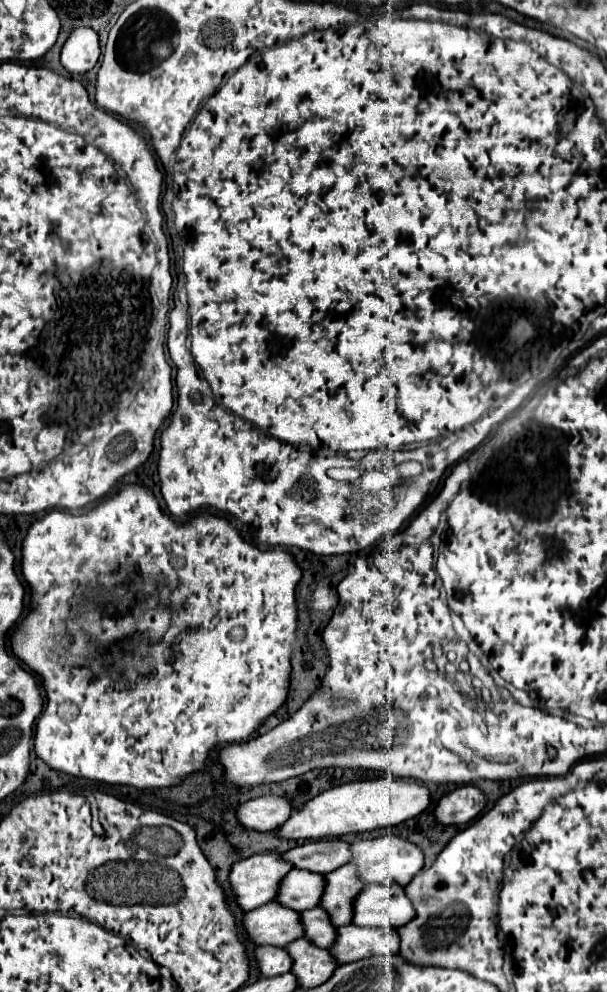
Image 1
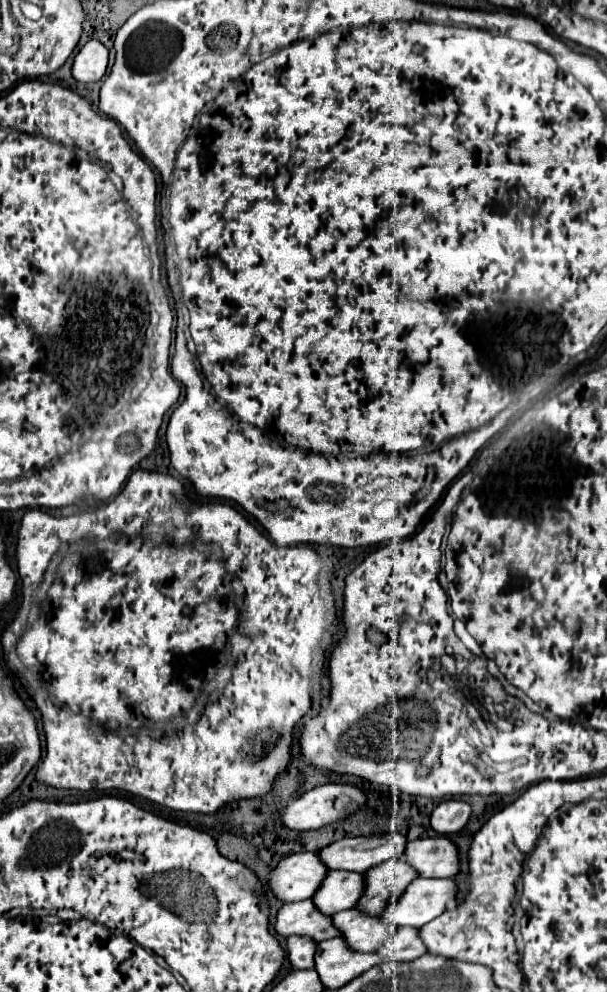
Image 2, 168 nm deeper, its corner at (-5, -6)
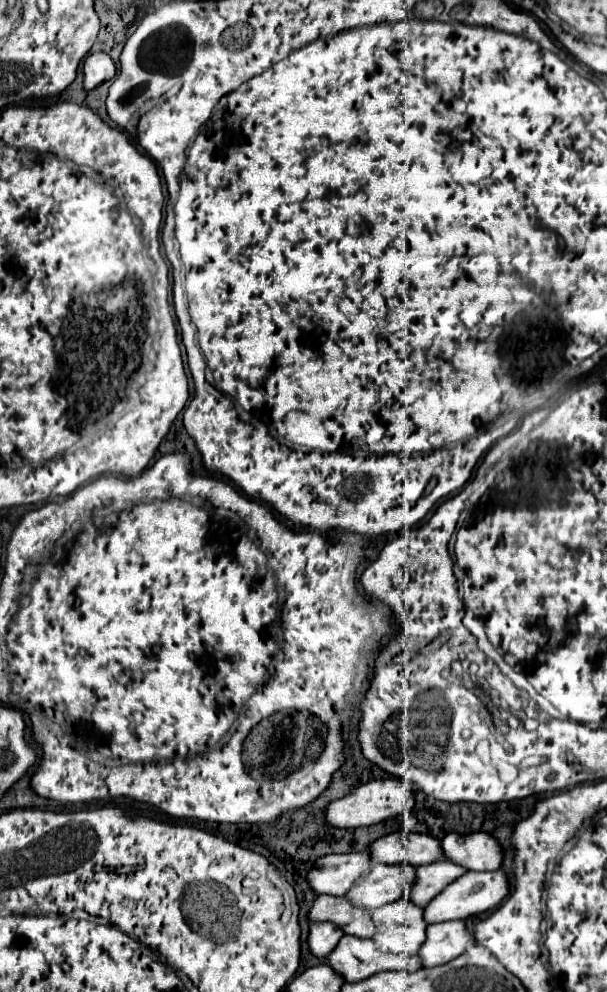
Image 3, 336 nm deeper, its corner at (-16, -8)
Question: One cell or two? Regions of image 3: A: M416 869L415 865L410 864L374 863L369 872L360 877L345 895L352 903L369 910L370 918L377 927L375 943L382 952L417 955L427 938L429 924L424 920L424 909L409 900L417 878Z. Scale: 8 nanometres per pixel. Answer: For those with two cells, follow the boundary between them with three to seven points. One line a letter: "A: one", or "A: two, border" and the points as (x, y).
A: two, border (408, 898), (404, 896), (369, 910)

